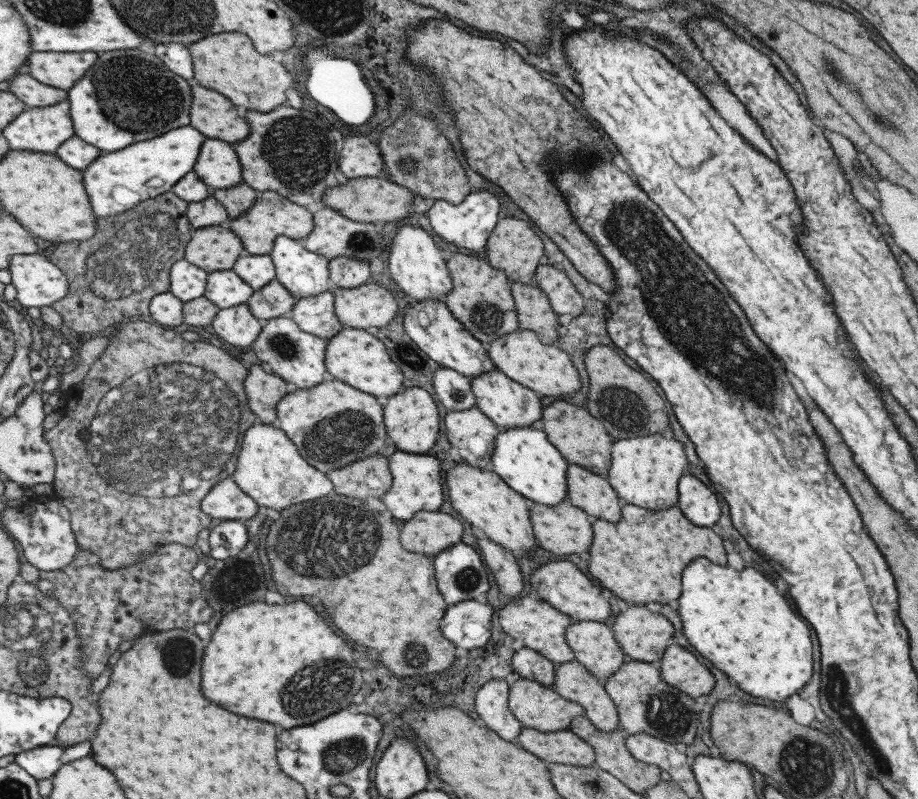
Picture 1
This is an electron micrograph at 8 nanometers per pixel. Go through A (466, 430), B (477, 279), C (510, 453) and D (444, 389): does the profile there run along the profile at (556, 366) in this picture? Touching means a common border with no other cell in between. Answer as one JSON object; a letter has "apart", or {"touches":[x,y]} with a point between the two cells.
{"A":"apart","B":{"touches":[501,335]},"C":"apart","D":"apart"}

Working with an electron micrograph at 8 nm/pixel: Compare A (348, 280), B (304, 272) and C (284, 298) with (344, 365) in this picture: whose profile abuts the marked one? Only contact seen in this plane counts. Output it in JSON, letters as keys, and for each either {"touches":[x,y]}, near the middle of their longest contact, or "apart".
{"A":"apart","B":"apart","C":"apart"}

